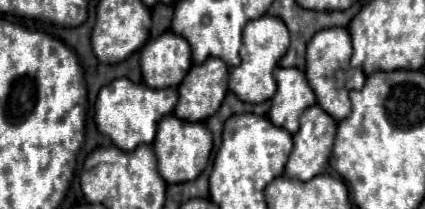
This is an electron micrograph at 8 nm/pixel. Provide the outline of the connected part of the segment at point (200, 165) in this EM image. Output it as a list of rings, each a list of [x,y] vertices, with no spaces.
[[[166,115],[156,131],[156,139],[152,143],[158,171],[166,183],[186,183],[194,181],[208,165],[212,151],[212,135],[204,123],[184,123],[184,119],[176,119],[176,115]]]

